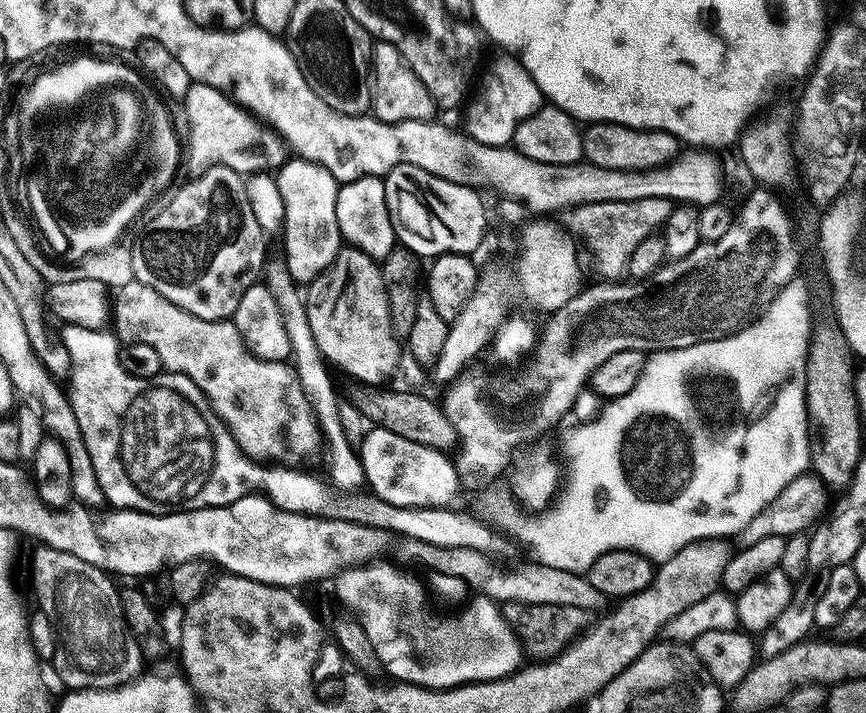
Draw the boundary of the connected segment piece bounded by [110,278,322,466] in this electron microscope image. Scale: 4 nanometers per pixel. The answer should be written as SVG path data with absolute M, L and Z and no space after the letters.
M134 278L115 289L110 324L121 345L142 342L151 346L158 353L158 358L162 358L162 369L190 378L190 382L194 382L194 386L198 386L198 390L202 390L204 397L212 403L212 408L222 418L245 456L273 465L300 466L303 460L314 459L319 448L321 451L321 430L293 365L282 360L263 360L253 355L237 337L236 325L231 319L198 318L182 310L182 306L174 306L174 302L162 298L158 290Z

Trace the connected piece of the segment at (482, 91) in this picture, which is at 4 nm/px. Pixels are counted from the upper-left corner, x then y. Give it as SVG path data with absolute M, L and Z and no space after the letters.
M500 54L500 57L485 70L484 77L482 76L483 72L479 77L479 80L481 79L480 89L478 89L477 92L475 89L475 91L471 93L470 99L463 109L463 111L465 110L464 124L462 123L463 131L486 146L498 146L502 148L511 145L512 135L518 130L518 126L522 122L526 122L526 118L530 118L534 115L545 103L544 95L538 90L538 82L534 82L534 78L530 78L526 66L522 66L520 61L512 54Z

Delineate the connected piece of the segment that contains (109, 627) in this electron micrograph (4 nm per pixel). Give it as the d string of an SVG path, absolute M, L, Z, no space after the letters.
M43 546L37 547L32 556L32 588L36 591L39 611L45 612L56 628L56 655L54 665L65 689L81 688L120 688L130 684L141 675L142 659L139 644L128 628L124 617L121 589L116 588L117 581L98 566L90 566L90 562L82 562L82 558L74 558L74 554L66 554L62 550L54 550Z

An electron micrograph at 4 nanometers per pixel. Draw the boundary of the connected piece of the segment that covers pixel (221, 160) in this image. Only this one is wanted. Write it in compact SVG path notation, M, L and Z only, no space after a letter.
M193 82L182 103L188 115L186 168L188 164L192 174L218 166L233 168L244 174L279 170L289 159L290 152L284 139L220 89Z

